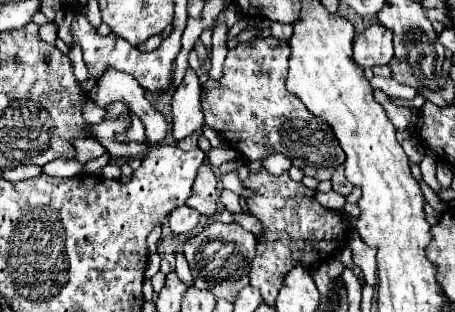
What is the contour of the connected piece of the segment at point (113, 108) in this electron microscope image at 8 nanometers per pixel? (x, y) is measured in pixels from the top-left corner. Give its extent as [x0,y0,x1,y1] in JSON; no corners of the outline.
[103,102,131,120]

